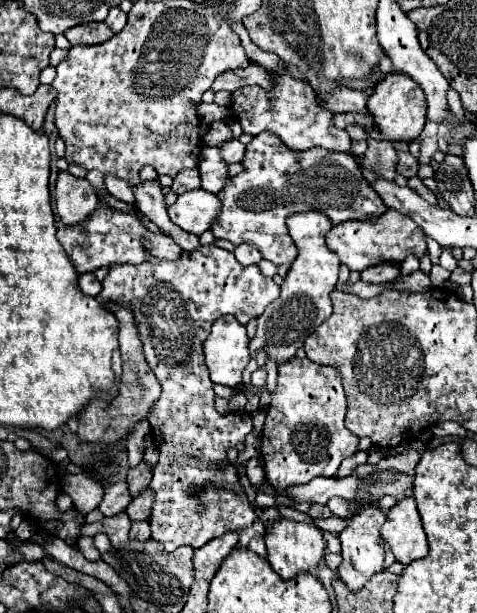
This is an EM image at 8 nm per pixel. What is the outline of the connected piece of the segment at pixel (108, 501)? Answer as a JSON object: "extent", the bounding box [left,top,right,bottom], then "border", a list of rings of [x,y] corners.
{"extent":[97,483,131,517],"border":[[[113,483],[105,489],[103,501],[99,503],[97,509],[103,513],[103,517],[113,517],[113,515],[125,511],[129,501],[131,501],[131,497],[129,497],[127,483]]]}

